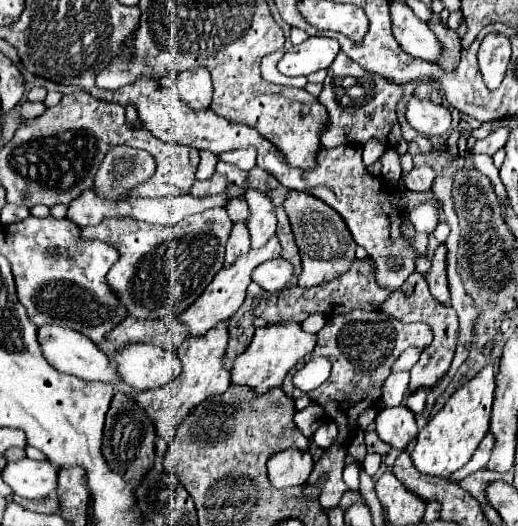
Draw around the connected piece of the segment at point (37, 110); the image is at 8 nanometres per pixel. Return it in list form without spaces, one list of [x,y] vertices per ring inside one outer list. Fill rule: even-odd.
[[[25,100],[25,102],[21,104],[21,118],[23,118],[23,120],[37,118],[37,116],[41,116],[45,110],[47,110],[47,106],[45,106],[43,102],[29,102],[29,100]]]

